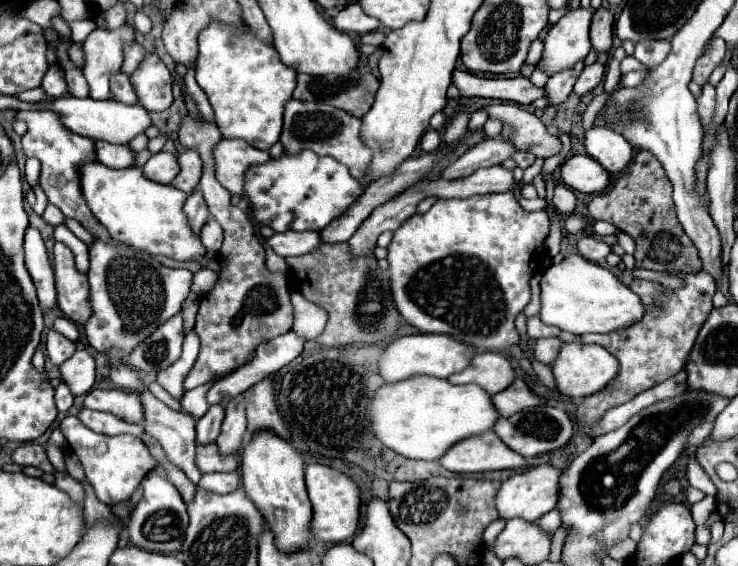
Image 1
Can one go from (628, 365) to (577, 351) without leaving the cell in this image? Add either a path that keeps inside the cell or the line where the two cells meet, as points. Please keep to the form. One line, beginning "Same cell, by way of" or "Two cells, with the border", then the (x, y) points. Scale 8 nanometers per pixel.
Two cells, with the border (578, 402), (583, 396), (600, 392), (619, 373), (619, 362), (617, 362), (615, 356), (607, 352), (600, 344), (584, 343), (580, 337)

